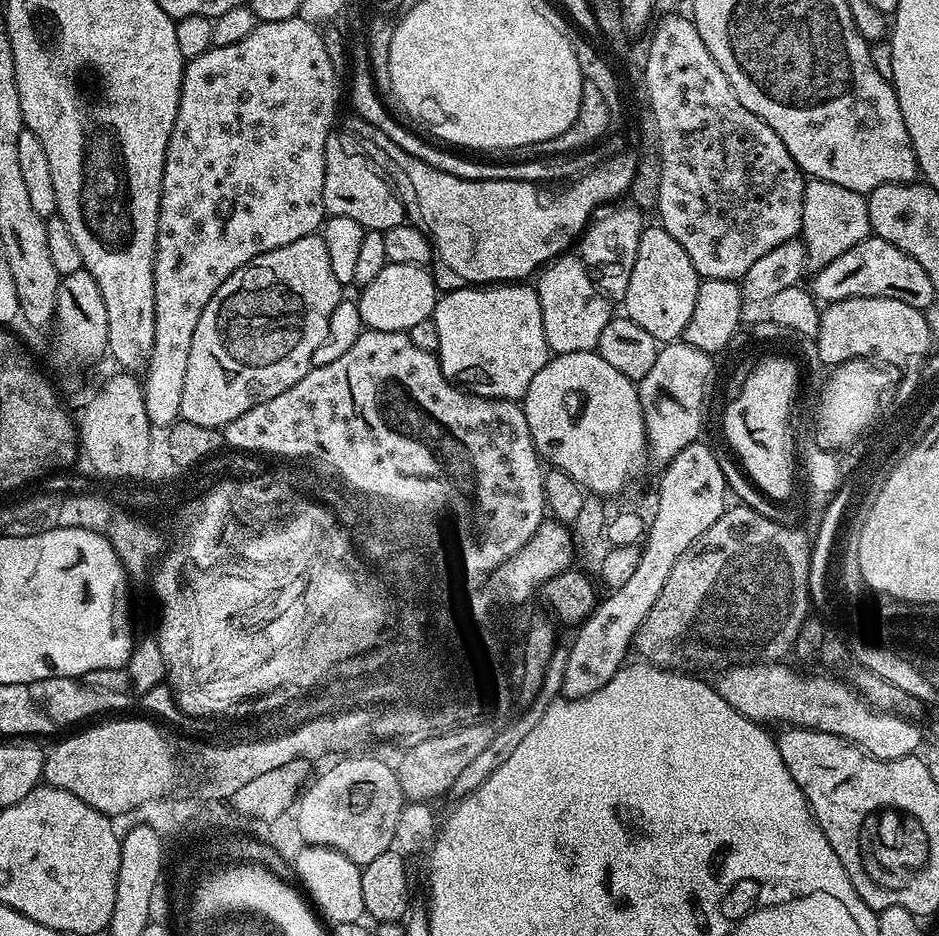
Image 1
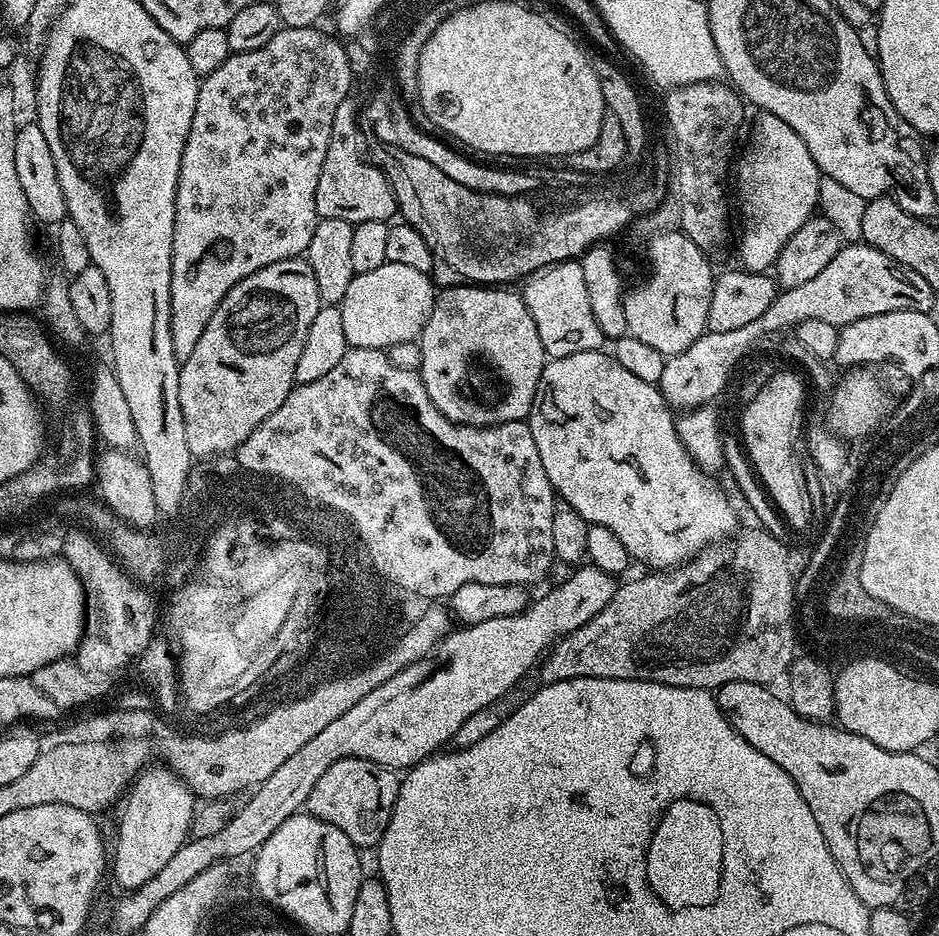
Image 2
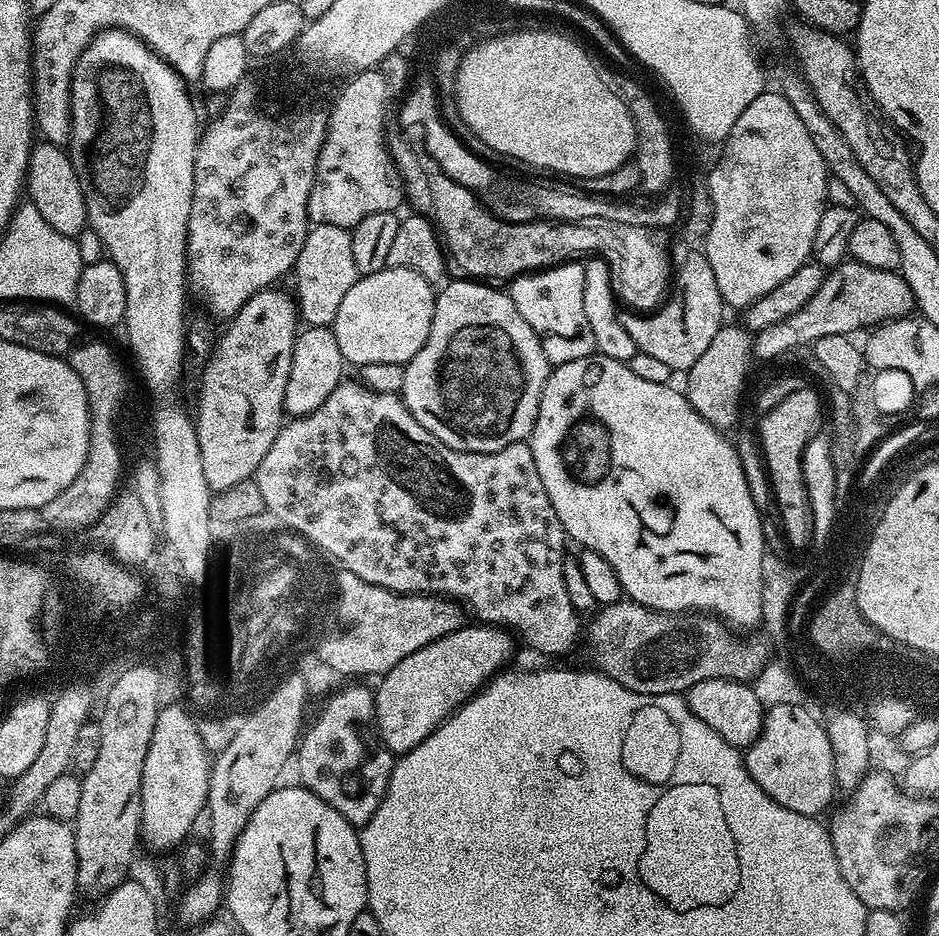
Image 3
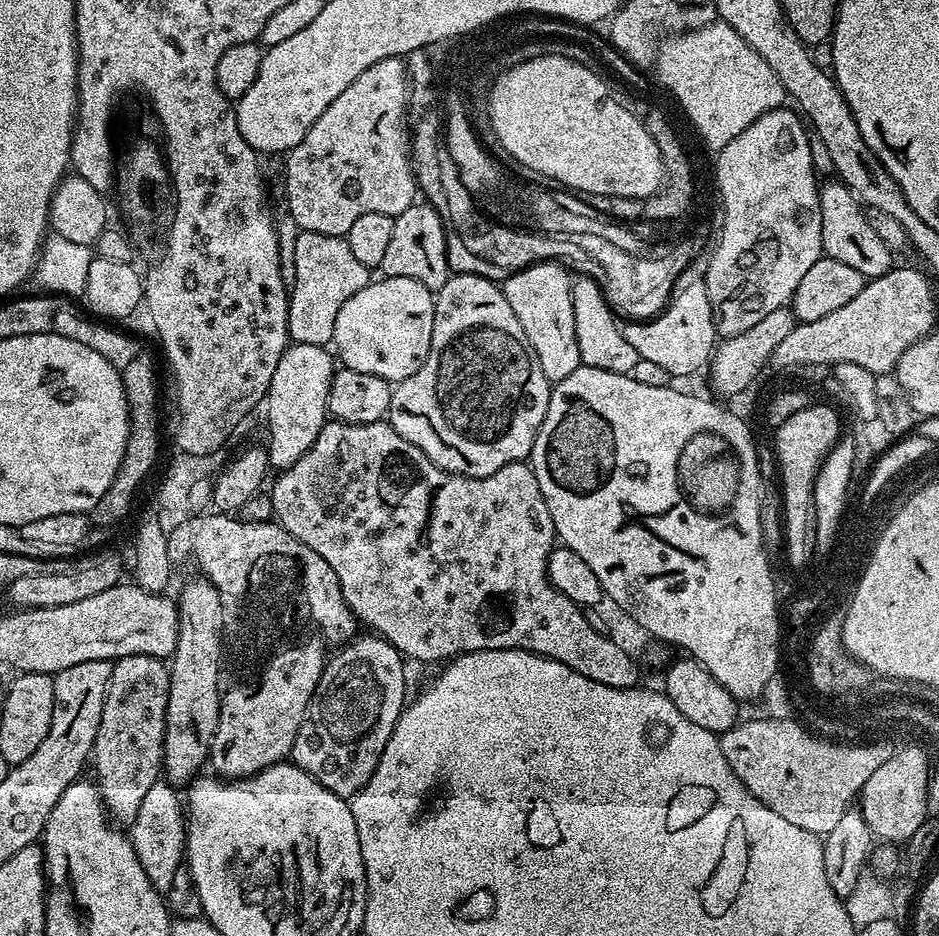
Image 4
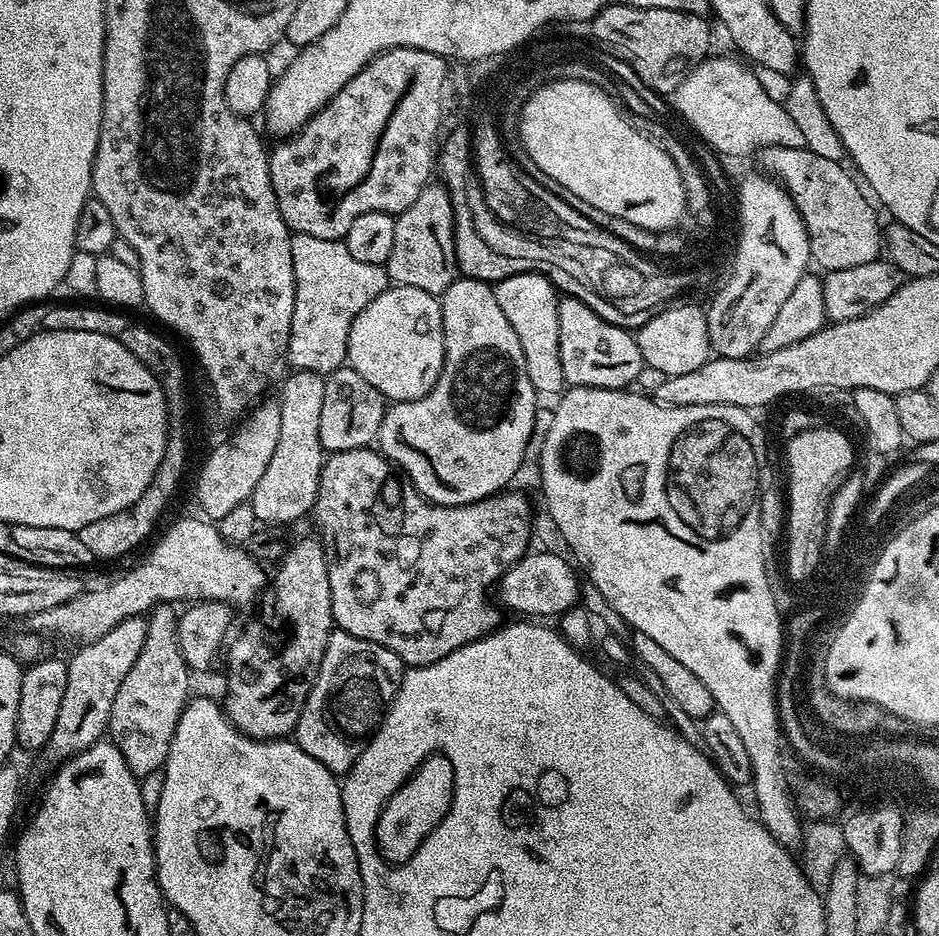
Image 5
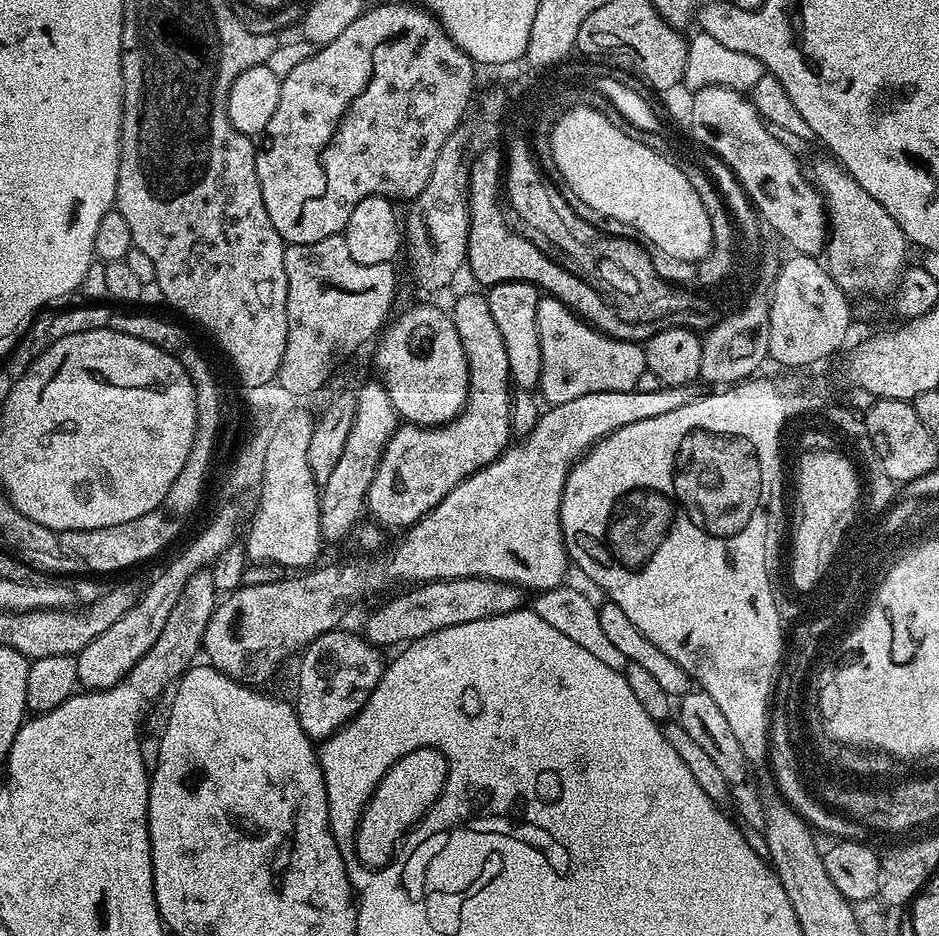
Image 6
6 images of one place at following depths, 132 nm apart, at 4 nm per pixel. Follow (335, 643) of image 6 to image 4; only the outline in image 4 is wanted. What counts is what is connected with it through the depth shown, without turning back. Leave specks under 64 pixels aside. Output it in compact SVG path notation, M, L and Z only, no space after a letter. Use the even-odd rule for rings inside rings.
M367 635L327 657L290 757L291 763L326 786L326 790L345 798L358 795L362 786L370 782L370 774L374 774L382 750L386 750L386 742L390 742L390 734L406 707L405 657L387 640Z

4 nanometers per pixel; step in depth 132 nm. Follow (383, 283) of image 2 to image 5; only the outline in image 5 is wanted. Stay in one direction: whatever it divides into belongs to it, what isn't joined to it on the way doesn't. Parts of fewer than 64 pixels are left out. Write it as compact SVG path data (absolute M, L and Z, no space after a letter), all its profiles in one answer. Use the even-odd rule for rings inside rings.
M401 284L389 286L366 310L354 318L348 335L347 367L358 370L374 390L384 395L385 401L399 402L422 398L434 386L444 365L444 331L440 301L426 290L414 290L414 286Z

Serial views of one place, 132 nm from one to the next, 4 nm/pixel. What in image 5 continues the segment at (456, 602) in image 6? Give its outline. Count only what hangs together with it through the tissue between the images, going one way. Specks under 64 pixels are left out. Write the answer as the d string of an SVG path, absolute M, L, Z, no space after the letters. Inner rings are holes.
M529 551L518 563L507 568L504 575L500 577L498 589L500 588L501 601L499 600L499 603L512 612L525 612L528 615L525 617L528 618L562 617L571 608L577 607L582 596L581 577L577 569L568 563L567 559L555 554Z

